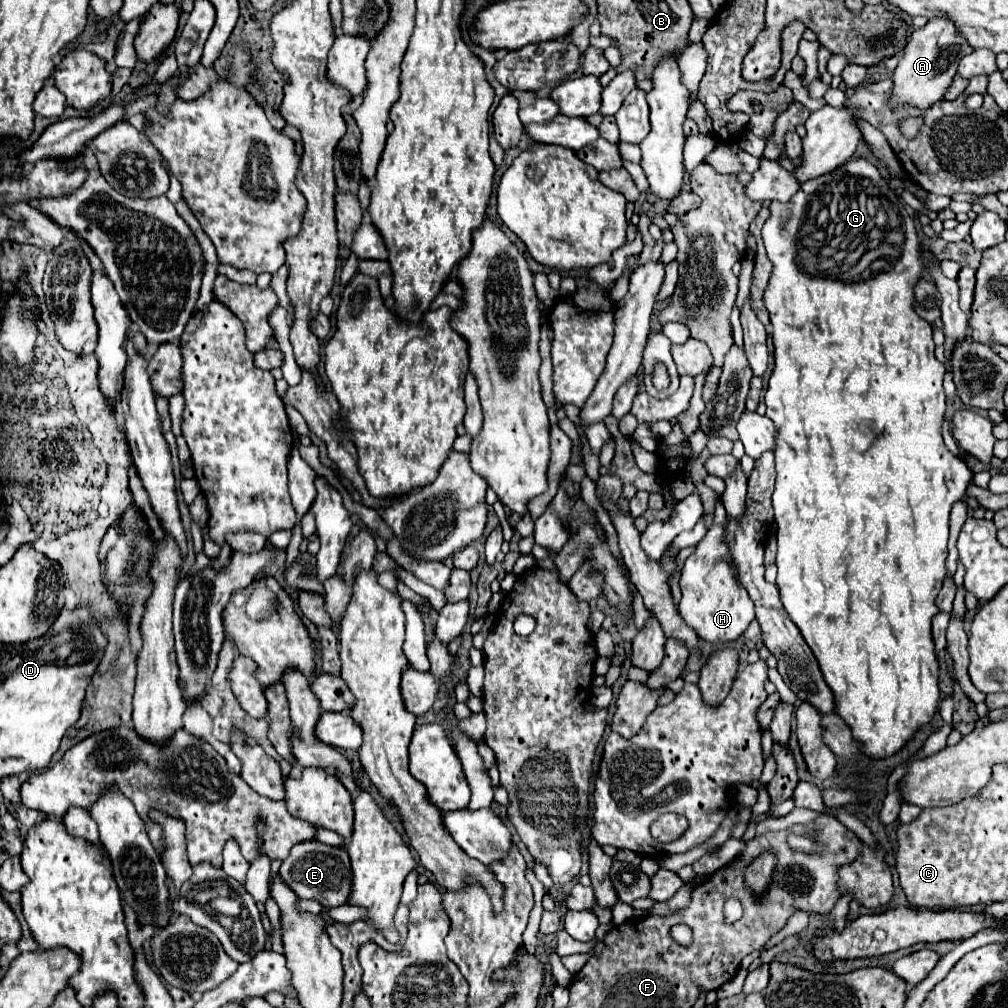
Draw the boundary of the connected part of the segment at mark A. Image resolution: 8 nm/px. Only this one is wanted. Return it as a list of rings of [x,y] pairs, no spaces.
[[[948,16],[930,18],[924,28],[918,28],[908,38],[908,44],[904,48],[904,54],[898,60],[898,66],[894,70],[894,88],[892,88],[892,100],[894,102],[908,102],[922,108],[928,108],[934,104],[934,100],[942,100],[946,88],[950,86],[958,60],[962,56],[974,52],[974,48],[968,44],[964,36],[960,36],[958,28]]]

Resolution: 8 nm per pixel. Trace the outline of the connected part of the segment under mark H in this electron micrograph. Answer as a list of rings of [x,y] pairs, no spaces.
[[[721,498],[716,502],[714,522],[708,534],[696,544],[692,556],[686,558],[682,576],[680,576],[680,616],[688,626],[696,630],[696,634],[706,642],[734,642],[738,636],[744,634],[748,624],[754,620],[754,604],[740,586],[736,578],[736,566],[732,562],[730,548],[726,544],[726,510],[722,508]]]

